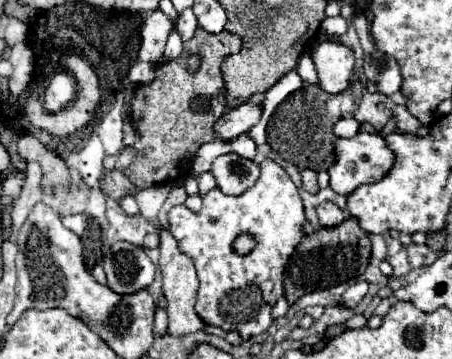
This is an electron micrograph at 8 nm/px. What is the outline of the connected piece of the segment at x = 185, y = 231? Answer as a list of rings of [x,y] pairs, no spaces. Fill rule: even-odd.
[[[264,160],[260,164],[260,178],[244,194],[228,196],[220,188],[214,188],[204,196],[200,212],[190,212],[186,206],[174,206],[168,220],[178,248],[194,260],[198,272],[198,316],[206,324],[236,330],[244,340],[266,332],[272,324],[270,310],[284,294],[284,266],[304,238],[306,224],[302,198],[286,170],[274,160]],[[244,232],[252,234],[258,244],[250,254],[236,256],[232,242]]]

